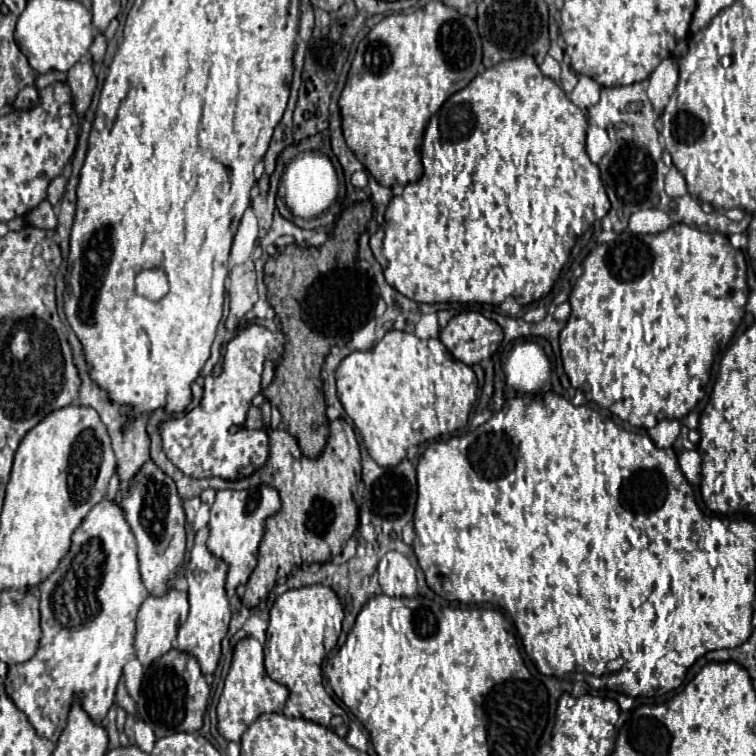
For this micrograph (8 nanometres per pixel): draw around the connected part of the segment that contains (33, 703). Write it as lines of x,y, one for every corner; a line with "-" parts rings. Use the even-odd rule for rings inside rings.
103,498
91,508
81,526
73,532
71,548
61,558
57,570
39,584
43,634
37,646
37,654
29,662
9,666
5,678
7,696
21,712
25,712
41,738
57,742
63,728
67,726
67,712
75,702
73,694
79,694
77,700
95,722
105,718
107,710
113,706
115,686
121,678
121,670
129,660
135,658
135,618
147,596
149,592
145,590
139,574
135,536
125,520
121,506
115,500

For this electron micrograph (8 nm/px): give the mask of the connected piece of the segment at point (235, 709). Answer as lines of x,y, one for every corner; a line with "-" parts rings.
251,636
243,638
235,646
231,670
225,678
225,688
223,688
223,694
217,704
219,734
229,742
239,744
241,734
243,734
243,724
251,726
265,712
281,714
287,696
289,696
289,690
283,684
279,684
267,676
265,666
263,666
263,646
259,644
259,640
255,640

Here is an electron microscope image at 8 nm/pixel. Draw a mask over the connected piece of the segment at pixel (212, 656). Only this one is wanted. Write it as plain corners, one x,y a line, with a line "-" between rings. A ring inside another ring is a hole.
201,528
195,534
195,546
191,550
191,558
189,564
185,568
185,578
189,582
189,618
187,622
179,628
177,634
177,648
181,652
191,654
193,658
197,658
201,672
213,674
221,656
221,640
227,634
229,628
229,620
231,620
231,608
229,608
229,600
225,596
225,578
227,578
227,564
219,558
215,558
209,550
207,550
207,536
209,536
209,528

